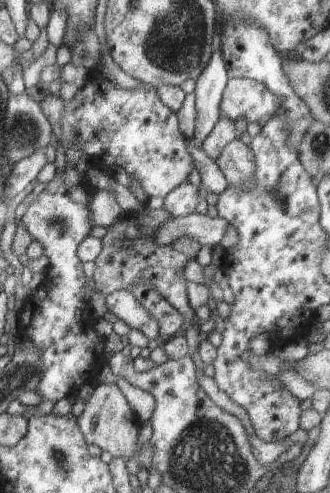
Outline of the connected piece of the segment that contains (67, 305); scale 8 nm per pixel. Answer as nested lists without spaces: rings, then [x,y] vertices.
[[[43,191],[27,206],[18,226],[24,227],[33,240],[43,247],[44,257],[48,257],[49,266],[45,271],[43,284],[32,291],[27,298],[27,304],[17,314],[17,339],[32,342],[40,352],[42,373],[38,385],[33,389],[43,401],[56,403],[63,397],[77,395],[83,385],[95,385],[104,377],[107,360],[103,353],[104,338],[93,328],[97,317],[85,298],[85,286],[88,279],[82,270],[83,261],[78,257],[77,247],[94,227],[91,218],[91,209],[86,204],[74,201],[70,193],[55,194]]]

